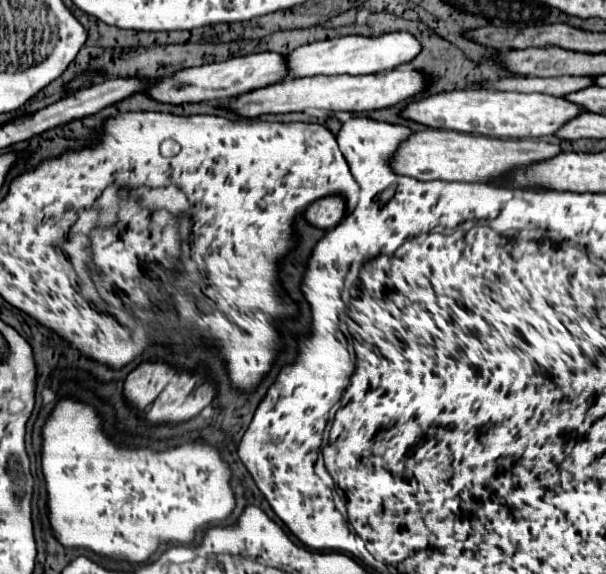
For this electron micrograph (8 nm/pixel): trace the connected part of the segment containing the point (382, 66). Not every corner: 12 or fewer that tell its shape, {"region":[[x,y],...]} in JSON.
{"region":[[408,32],[344,36],[286,54],[290,78],[374,74],[408,64]]}

